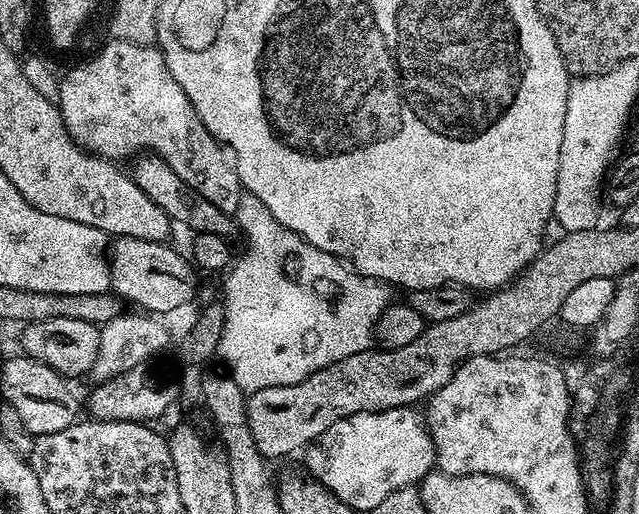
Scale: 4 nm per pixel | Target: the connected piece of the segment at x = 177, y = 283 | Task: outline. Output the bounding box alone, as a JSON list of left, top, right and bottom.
[109,237,197,315]

